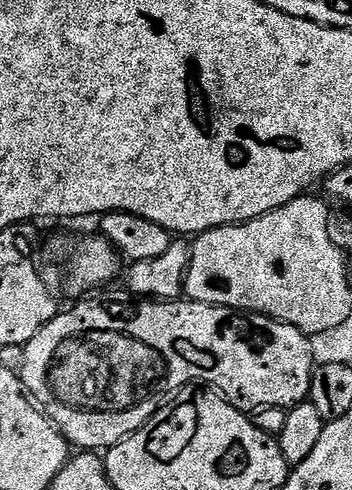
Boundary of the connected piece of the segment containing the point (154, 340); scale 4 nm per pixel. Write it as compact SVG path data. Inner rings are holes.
M181 298L179 300L165 300L163 302L144 302L140 309L129 320L119 320L111 316L104 308L91 308L88 304L80 304L69 312L57 311L56 316L49 324L44 324L34 338L24 345L24 361L18 373L24 391L42 409L45 416L59 428L65 440L76 450L107 450L118 442L122 442L154 415L163 404L167 404L181 388L192 385L214 386L221 396L225 396L235 408L252 410L248 408L281 408L287 410L296 404L308 400L308 391L312 381L312 370L316 367L317 357L312 357L313 341L302 330L281 320L272 320L268 316L237 312L234 308L220 308L217 304L200 304L197 300Z

